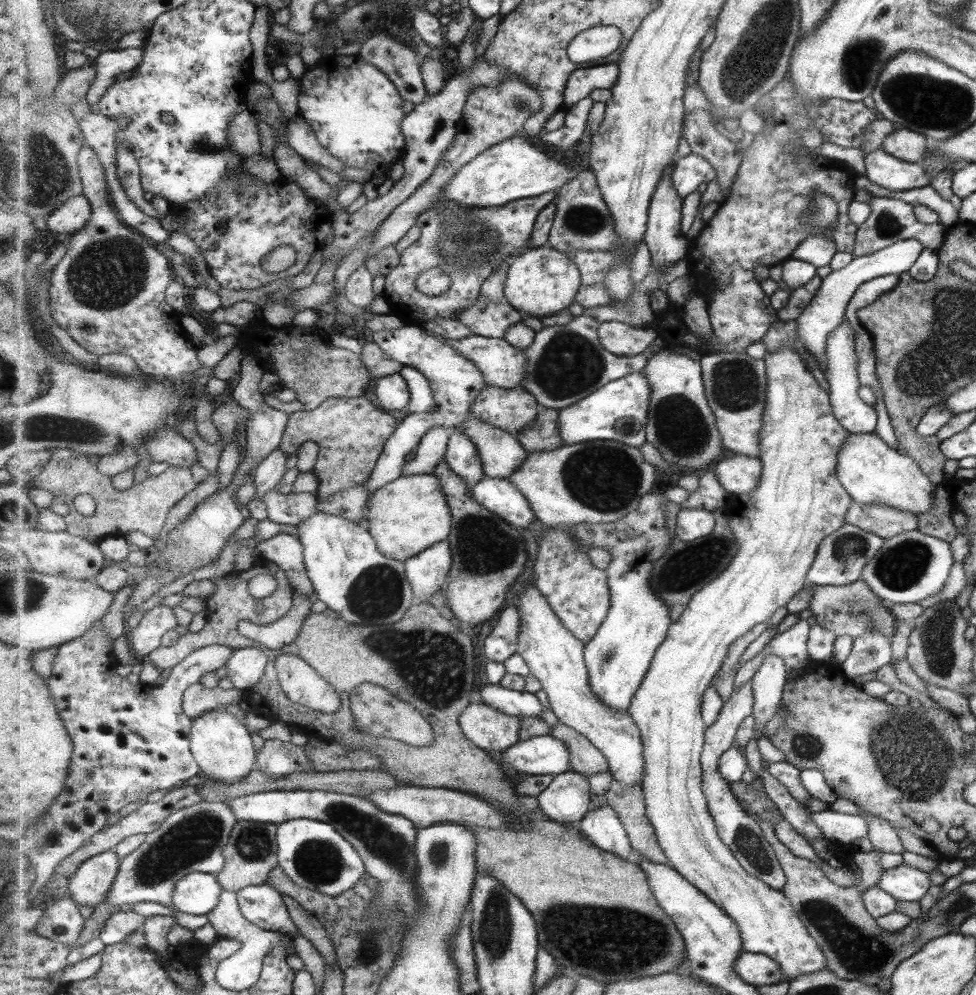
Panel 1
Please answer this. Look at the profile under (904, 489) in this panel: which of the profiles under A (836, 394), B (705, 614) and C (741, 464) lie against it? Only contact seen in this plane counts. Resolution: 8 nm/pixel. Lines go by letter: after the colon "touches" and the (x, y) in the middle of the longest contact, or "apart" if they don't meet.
A: touches (860, 433)
B: touches (835, 469)
C: apart

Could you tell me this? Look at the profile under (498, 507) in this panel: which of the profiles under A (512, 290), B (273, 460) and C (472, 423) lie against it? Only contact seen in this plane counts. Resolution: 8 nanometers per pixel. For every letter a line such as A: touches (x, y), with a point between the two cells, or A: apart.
A: apart
B: apart
C: touches (497, 477)

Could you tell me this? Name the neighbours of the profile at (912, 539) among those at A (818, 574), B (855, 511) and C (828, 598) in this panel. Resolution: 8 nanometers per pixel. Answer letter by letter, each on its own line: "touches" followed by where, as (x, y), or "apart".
A: touches (871, 558)
B: touches (899, 532)
C: touches (881, 598)

